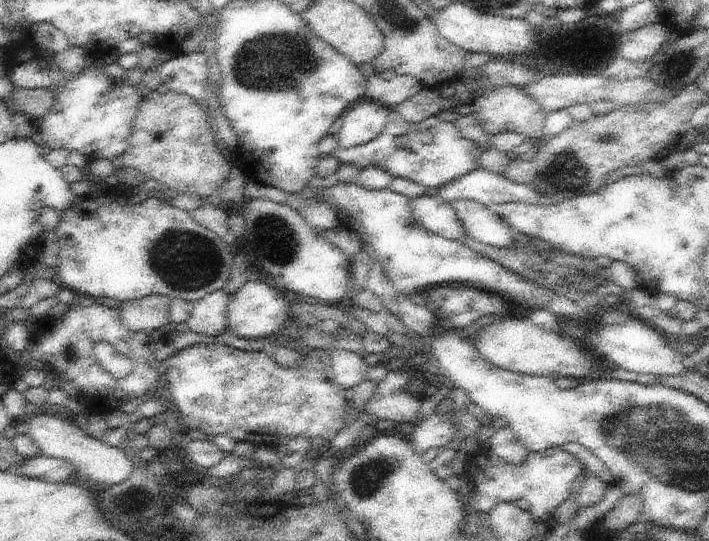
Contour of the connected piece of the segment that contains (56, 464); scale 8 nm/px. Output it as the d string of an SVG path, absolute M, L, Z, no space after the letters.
M37 456L31 460L25 460L19 468L15 468L21 476L33 478L33 480L45 480L51 484L63 484L75 468L67 460L57 460L57 458L47 458L47 456Z

